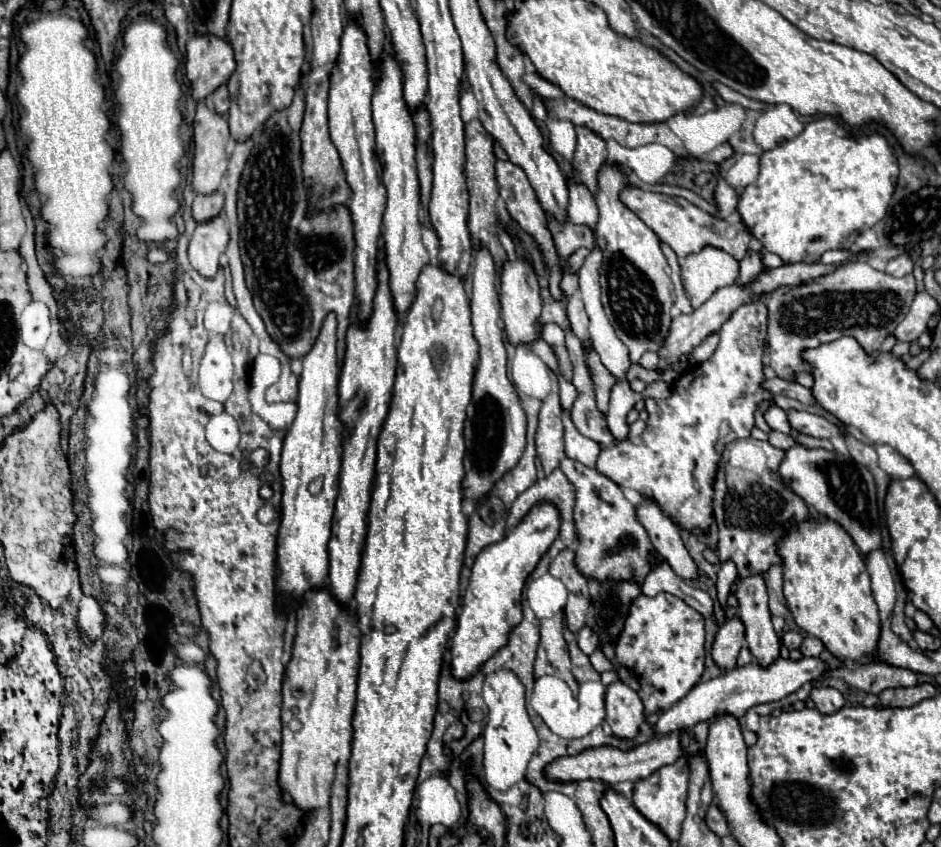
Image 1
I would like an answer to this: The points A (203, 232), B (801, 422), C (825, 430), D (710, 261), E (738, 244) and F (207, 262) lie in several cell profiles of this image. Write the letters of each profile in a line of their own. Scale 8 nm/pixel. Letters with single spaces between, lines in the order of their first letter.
A F
B C
D
E

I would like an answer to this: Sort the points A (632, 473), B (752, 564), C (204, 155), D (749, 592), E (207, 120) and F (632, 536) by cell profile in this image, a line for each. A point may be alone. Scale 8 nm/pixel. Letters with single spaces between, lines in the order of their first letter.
A
B
C E
D
F

